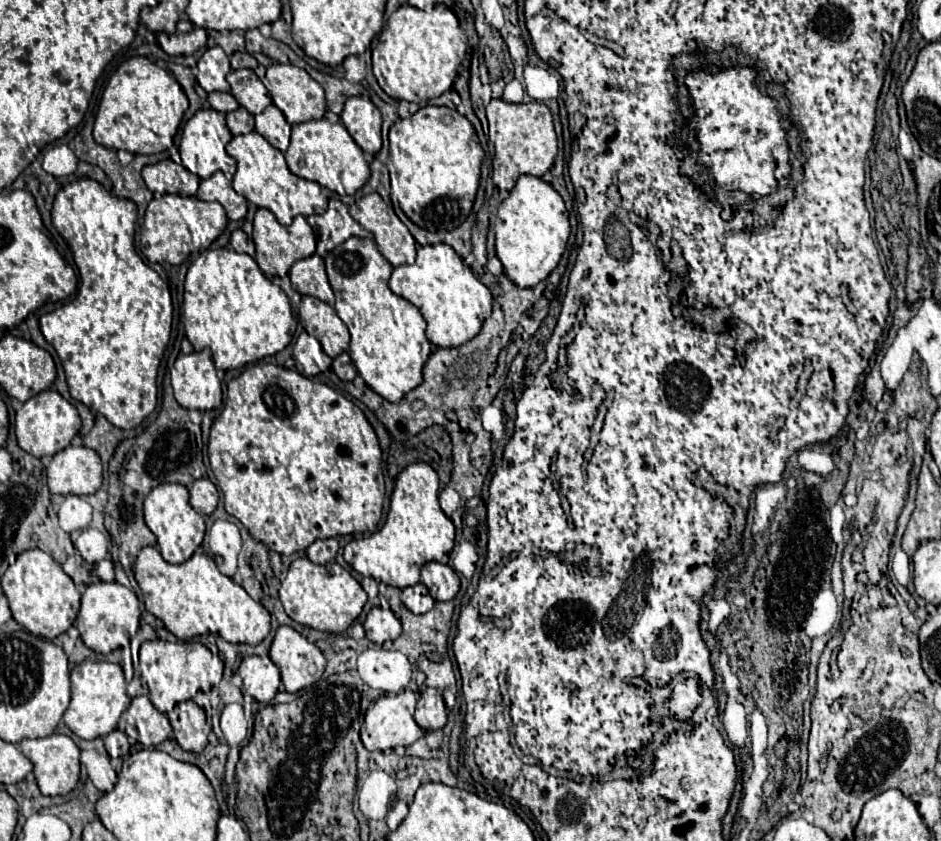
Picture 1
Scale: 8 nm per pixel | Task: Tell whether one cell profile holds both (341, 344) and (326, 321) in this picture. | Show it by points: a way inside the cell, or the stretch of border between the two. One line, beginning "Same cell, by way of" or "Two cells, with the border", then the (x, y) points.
Same cell, by way of (344, 335)

